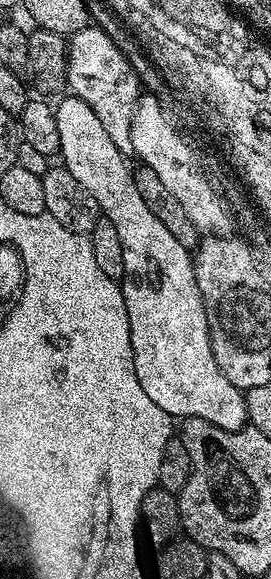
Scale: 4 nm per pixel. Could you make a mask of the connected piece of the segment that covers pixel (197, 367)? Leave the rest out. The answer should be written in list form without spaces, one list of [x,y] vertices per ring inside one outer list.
[[[66,95],[66,100],[56,101],[57,125],[59,126],[59,153],[63,166],[95,198],[101,207],[101,215],[115,226],[119,233],[119,242],[123,242],[123,266],[125,275],[121,277],[121,293],[127,306],[127,318],[131,330],[131,350],[135,362],[135,374],[139,378],[139,386],[143,386],[143,394],[147,394],[149,403],[155,405],[159,412],[169,418],[203,418],[203,422],[211,422],[223,430],[239,430],[246,427],[249,415],[245,409],[245,392],[236,388],[219,370],[219,362],[215,362],[215,354],[209,341],[207,314],[203,306],[203,298],[199,294],[199,286],[195,282],[193,256],[190,249],[179,246],[173,237],[151,214],[147,202],[143,202],[139,194],[139,186],[135,186],[134,169],[129,168],[126,153],[120,152],[111,142],[107,130],[95,118],[95,110],[87,106],[78,96]]]

